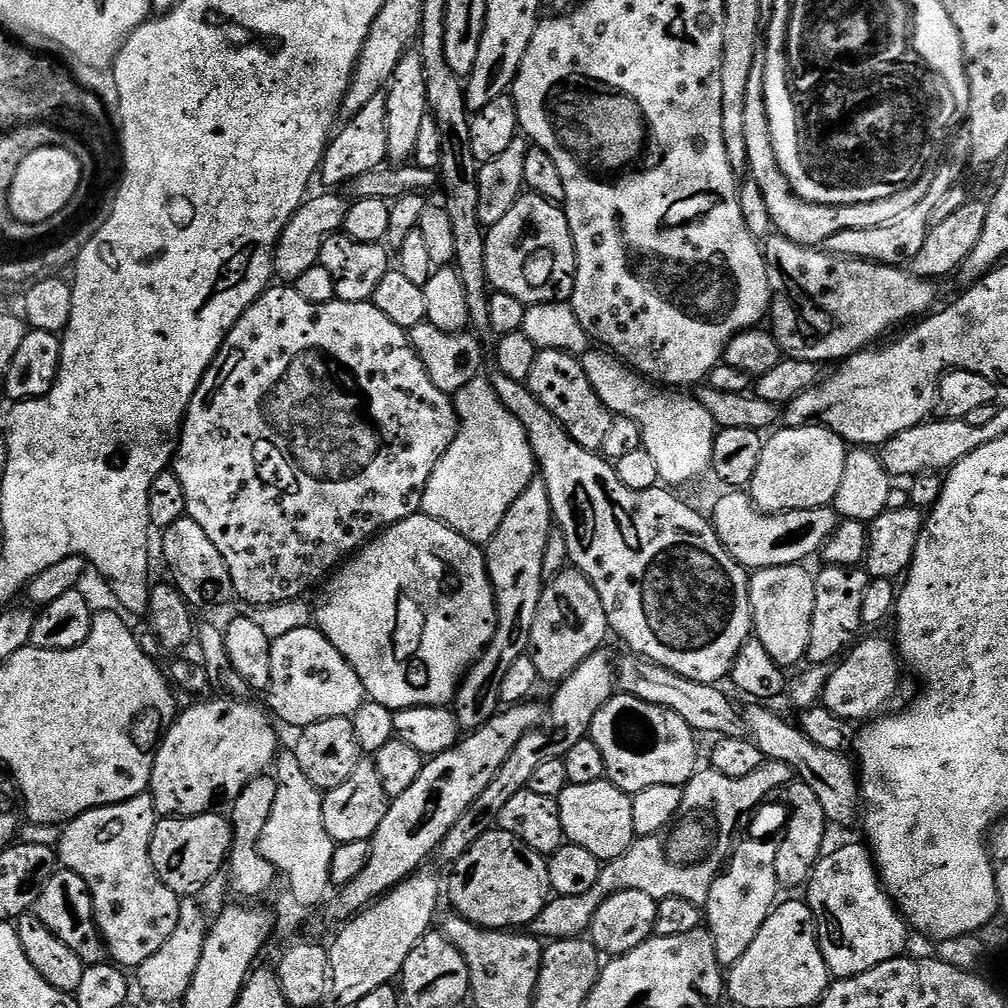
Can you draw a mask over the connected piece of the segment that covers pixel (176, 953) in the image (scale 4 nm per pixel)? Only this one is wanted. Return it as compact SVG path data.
M183 899L179 906L178 926L175 927L174 933L157 954L136 969L138 984L147 1003L178 1004L183 1001L202 956L202 946L205 945L209 927L208 915L201 909L197 899Z

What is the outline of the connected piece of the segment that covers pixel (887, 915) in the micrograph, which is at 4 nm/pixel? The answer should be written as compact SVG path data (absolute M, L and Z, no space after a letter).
M863 843L860 844L844 844L832 853L829 851L821 855L816 869L812 871L812 878L806 885L806 902L816 919L816 933L820 939L822 956L826 958L829 973L842 980L866 970L874 970L874 966L882 966L882 962L890 962L896 956L905 955L907 948L904 947L908 944L908 932L910 933L908 921L901 916L899 908L880 883L869 849Z

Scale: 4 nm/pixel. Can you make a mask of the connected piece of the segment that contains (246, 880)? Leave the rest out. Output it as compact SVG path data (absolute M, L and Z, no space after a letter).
M265 774L252 780L231 805L232 848L228 867L232 878L231 891L236 896L238 894L237 897L242 900L266 895L273 888L276 877L278 878L276 867L270 861L266 861L258 849L260 834L268 821L274 799L276 799L276 790L275 777Z

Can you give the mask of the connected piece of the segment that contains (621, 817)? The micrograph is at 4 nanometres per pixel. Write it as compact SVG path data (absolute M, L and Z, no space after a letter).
M607 778L585 784L569 783L566 790L562 790L562 794L555 799L558 802L558 814L562 814L565 841L582 846L582 850L590 850L590 854L602 862L626 854L633 840L637 839L632 796L614 786Z

